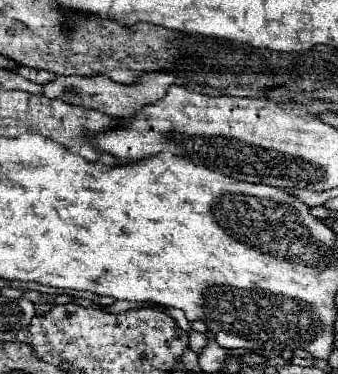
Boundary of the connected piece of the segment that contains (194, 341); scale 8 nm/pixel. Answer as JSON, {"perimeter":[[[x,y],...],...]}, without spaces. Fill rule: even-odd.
{"perimeter":[[[191,332],[191,334],[189,334],[189,346],[191,346],[191,350],[193,350],[195,354],[201,354],[201,350],[203,350],[207,344],[209,344],[209,340],[207,340],[205,334],[201,334],[201,332]]]}

